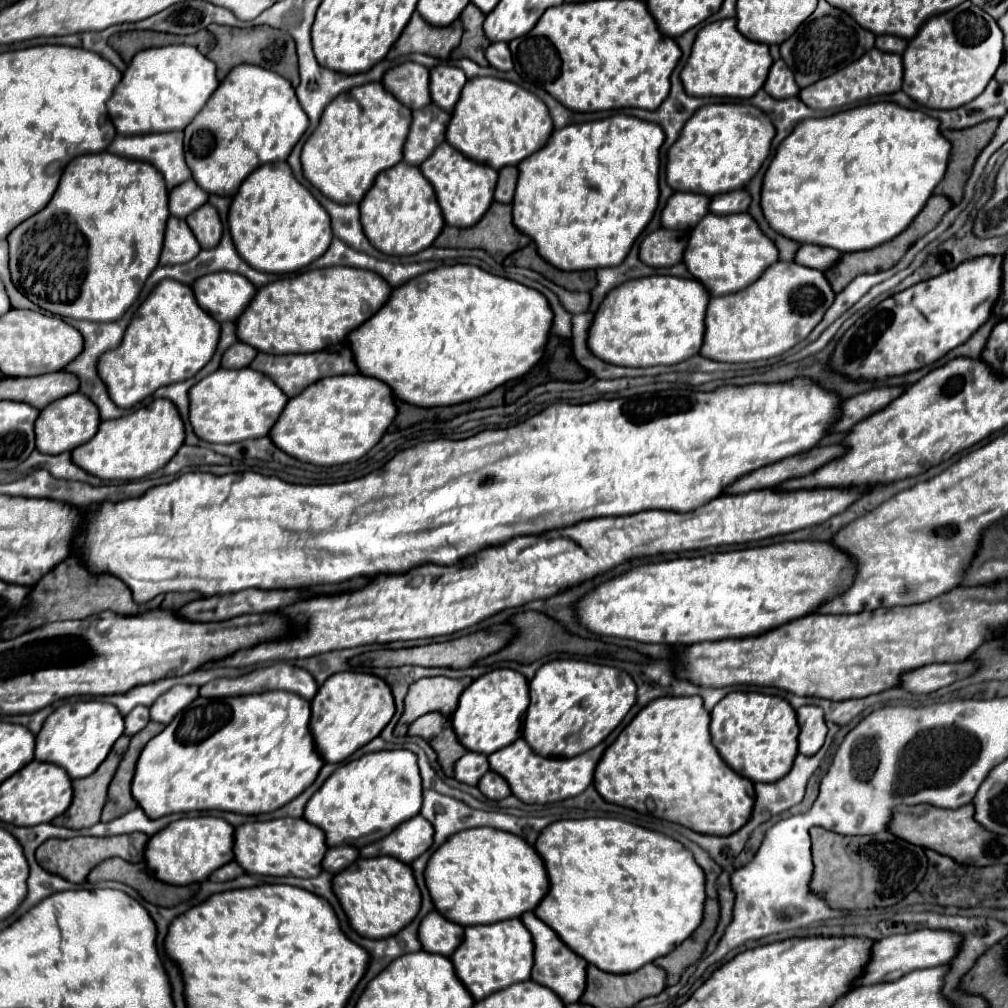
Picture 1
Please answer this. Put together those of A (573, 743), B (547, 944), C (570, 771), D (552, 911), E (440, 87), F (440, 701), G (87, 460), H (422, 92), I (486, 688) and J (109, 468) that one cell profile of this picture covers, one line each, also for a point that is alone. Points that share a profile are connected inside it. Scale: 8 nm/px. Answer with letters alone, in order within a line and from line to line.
A
B
C
D
E
F
G J
H
I

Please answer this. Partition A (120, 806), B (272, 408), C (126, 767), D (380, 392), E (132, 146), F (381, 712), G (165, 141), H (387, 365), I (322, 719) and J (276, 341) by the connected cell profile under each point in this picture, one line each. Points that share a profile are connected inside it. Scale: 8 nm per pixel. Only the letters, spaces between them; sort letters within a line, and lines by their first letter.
A C
B
D
E G
F I
H
J

